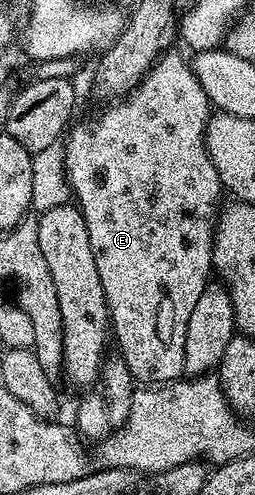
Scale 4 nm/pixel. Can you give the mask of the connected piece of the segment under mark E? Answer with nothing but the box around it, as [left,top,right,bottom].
[64,52,224,384]

